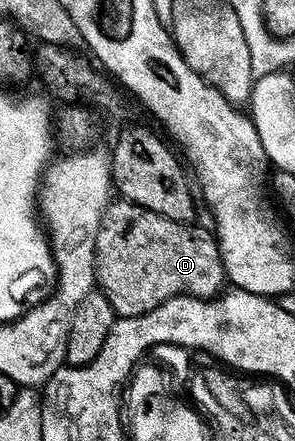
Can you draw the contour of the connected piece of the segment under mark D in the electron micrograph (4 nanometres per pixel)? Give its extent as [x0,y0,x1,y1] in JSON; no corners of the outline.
[95,199,225,317]

